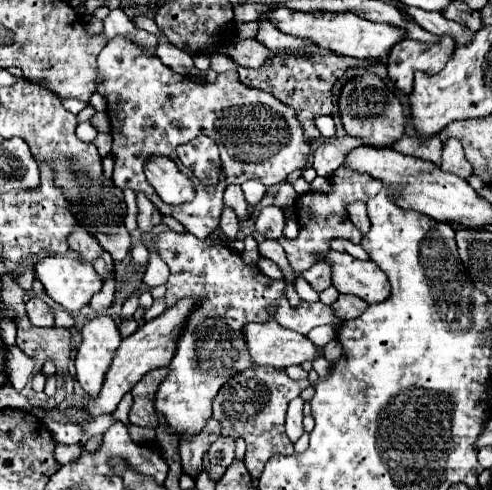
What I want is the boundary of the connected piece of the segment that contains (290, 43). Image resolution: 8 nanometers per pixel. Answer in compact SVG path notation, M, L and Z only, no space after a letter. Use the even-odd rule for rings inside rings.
M261 19L259 23L259 31L257 31L257 41L261 41L265 47L269 47L269 51L273 55L279 55L283 51L303 51L311 45L315 45L313 41L307 41L307 39L295 39L291 35L283 35L279 33L279 29L275 29L275 25L271 25L271 21L267 19Z

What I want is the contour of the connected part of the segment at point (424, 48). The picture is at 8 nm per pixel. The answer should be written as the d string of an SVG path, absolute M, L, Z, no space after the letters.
M441 35L437 43L419 43L415 39L399 41L387 59L389 77L403 93L411 93L415 71L439 73L455 51L455 39Z

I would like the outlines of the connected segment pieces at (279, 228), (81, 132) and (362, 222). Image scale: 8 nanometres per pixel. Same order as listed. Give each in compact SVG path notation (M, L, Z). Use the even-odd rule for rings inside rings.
M275 205L263 207L255 219L255 231L261 233L265 239L279 239L283 235L283 225L285 225L283 209Z
M87 121L87 123L79 123L77 125L77 137L81 139L81 141L93 141L95 137L97 137L97 131L93 129L93 125Z
M365 203L349 205L349 219L357 225L357 229L363 235L369 231L369 217L367 217L367 211L365 211Z

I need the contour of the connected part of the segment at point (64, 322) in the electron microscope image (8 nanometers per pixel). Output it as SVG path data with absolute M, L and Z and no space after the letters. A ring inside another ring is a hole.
M52 308L54 312L54 320L56 327L70 329L75 326L75 321L72 316L61 308Z

